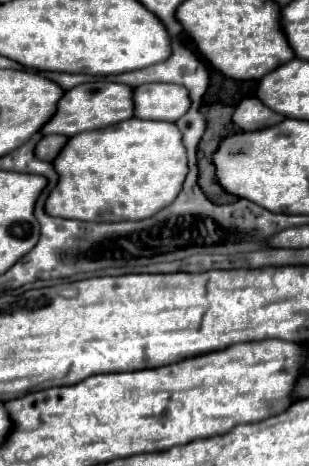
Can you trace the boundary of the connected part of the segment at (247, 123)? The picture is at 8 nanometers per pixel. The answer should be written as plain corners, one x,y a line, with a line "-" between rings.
250,96
250,98
244,98
236,106
232,120
238,128
242,128
246,132
254,132
254,130
262,130
262,128
280,124
284,120
284,116
266,108
266,104
262,104
262,100
258,100
256,96

